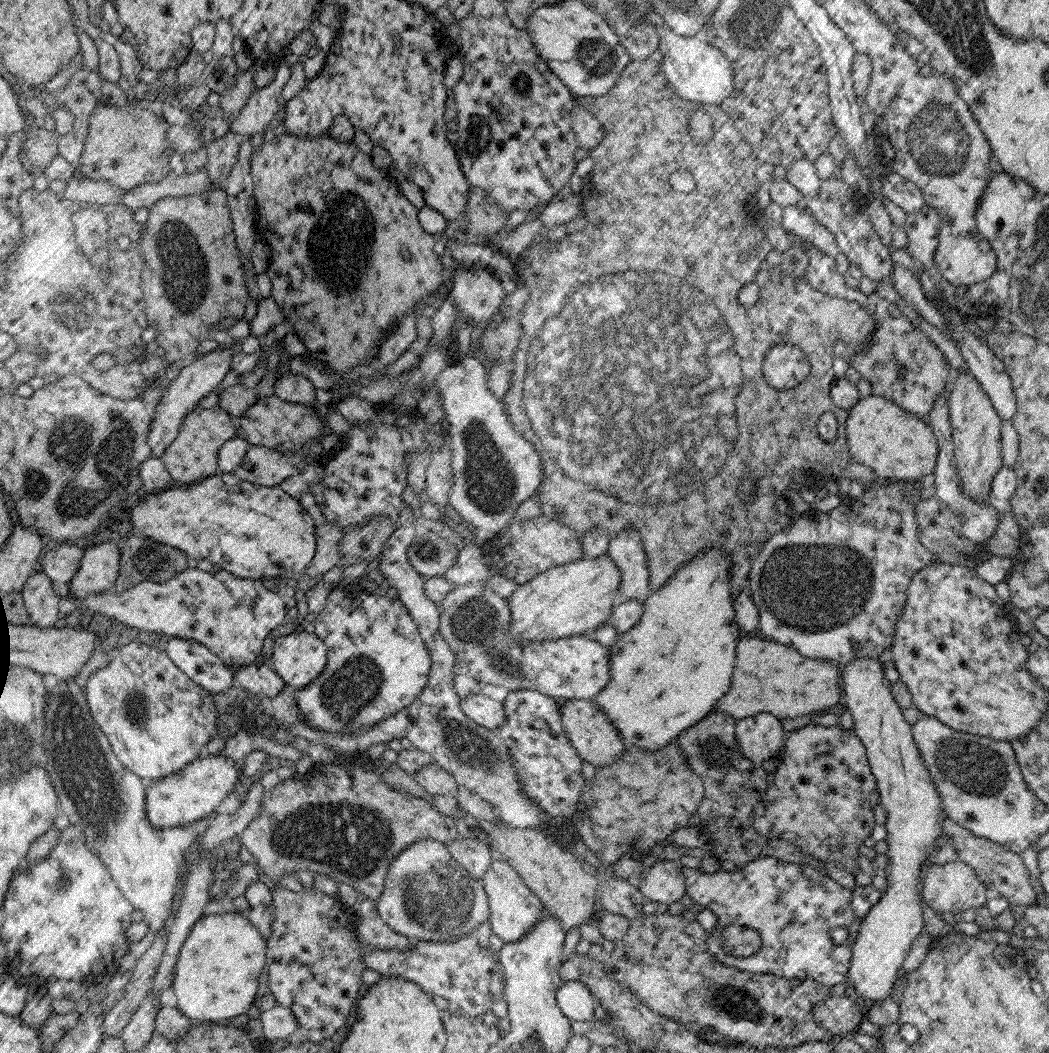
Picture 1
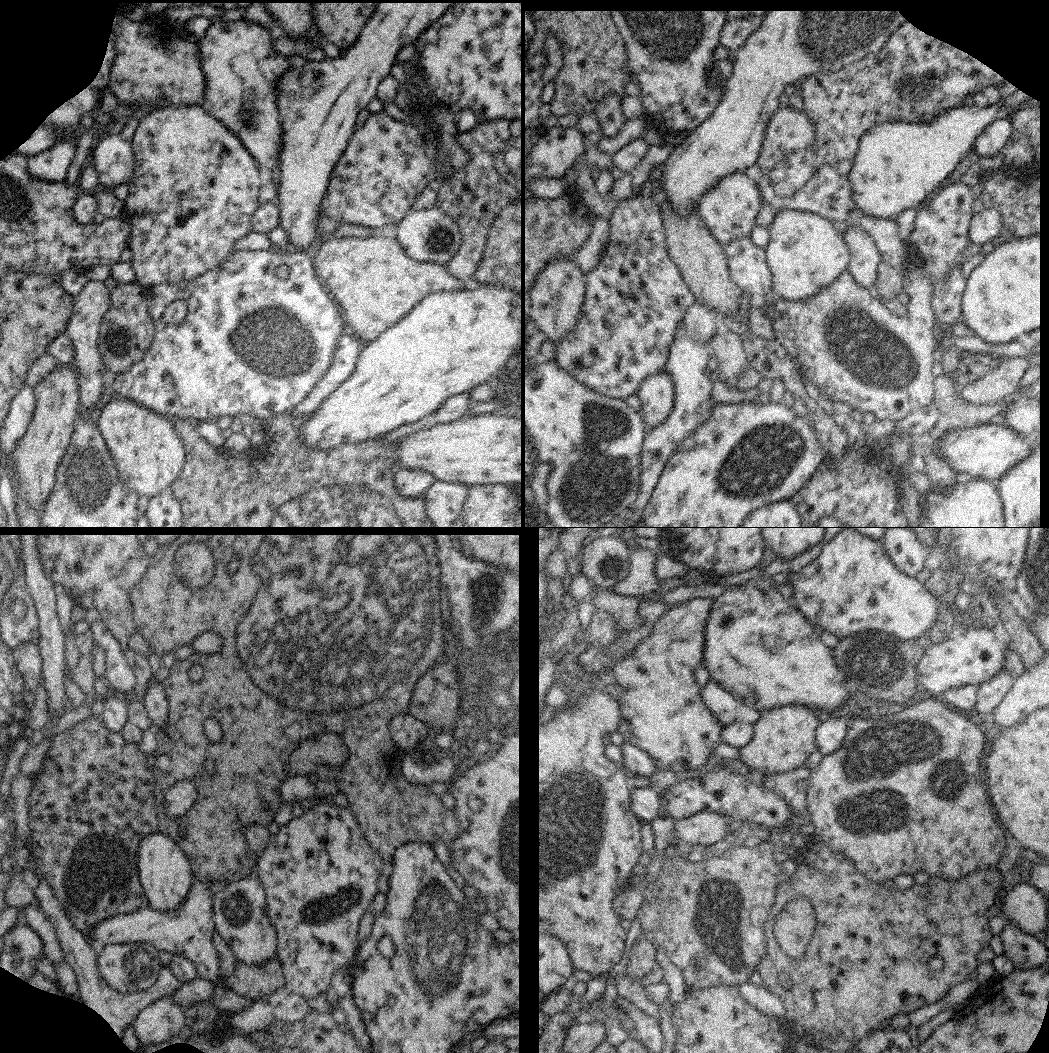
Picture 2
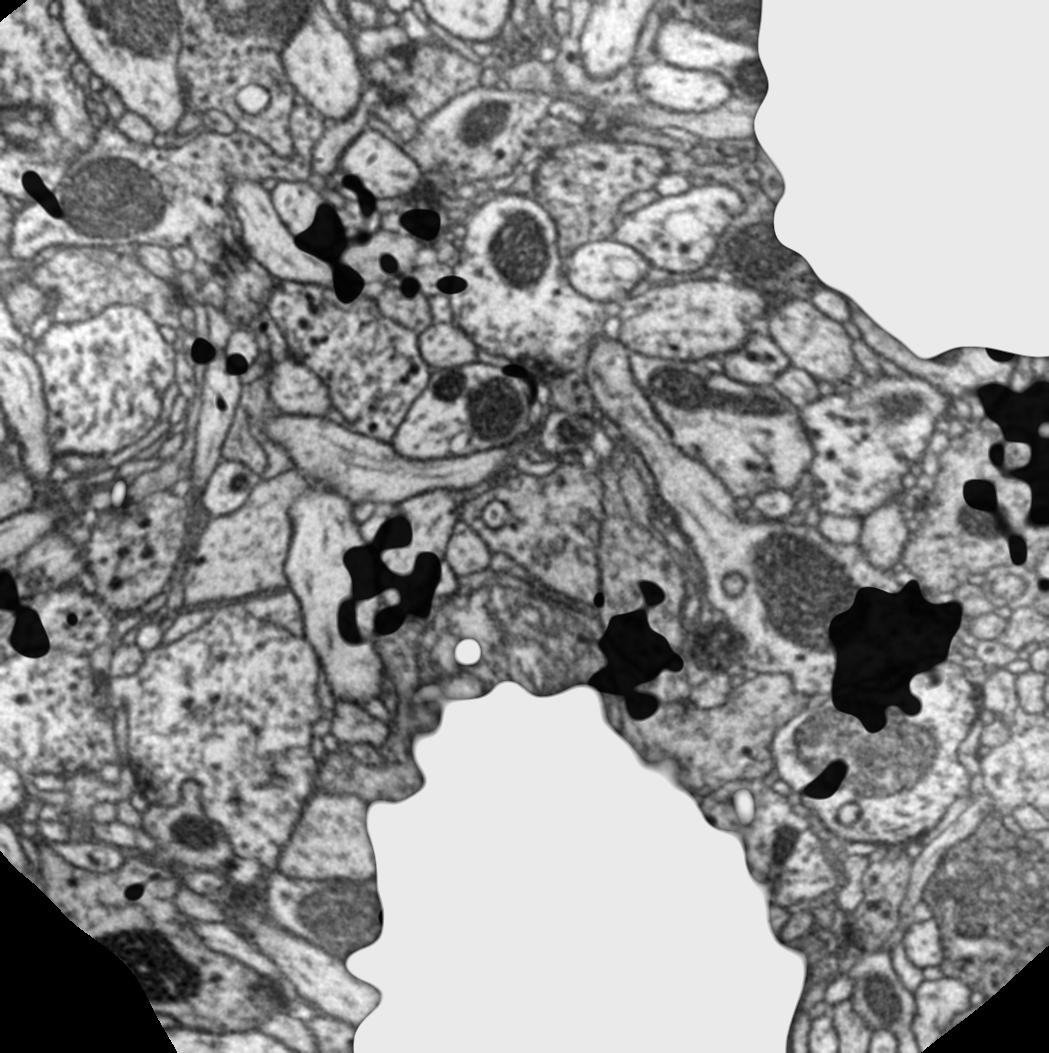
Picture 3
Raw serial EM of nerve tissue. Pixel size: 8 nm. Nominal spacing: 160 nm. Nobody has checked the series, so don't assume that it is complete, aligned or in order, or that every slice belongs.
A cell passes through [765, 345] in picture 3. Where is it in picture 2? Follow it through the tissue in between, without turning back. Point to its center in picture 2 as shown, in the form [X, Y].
[728, 709]

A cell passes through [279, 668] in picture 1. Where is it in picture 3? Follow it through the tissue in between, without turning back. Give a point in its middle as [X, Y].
[602, 270]

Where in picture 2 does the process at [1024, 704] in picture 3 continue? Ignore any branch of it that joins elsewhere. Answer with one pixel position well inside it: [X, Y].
[580, 1040]

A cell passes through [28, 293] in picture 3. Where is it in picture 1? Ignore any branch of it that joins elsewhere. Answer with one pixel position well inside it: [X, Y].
[841, 1015]

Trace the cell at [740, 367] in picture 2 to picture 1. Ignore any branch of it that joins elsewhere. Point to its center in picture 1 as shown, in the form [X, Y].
[435, 779]

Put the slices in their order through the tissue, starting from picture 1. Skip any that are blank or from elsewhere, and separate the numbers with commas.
1, 2, 3

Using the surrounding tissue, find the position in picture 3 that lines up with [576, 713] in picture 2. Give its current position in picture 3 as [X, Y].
[707, 522]

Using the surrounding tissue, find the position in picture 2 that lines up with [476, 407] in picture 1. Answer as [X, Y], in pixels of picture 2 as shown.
[468, 664]

